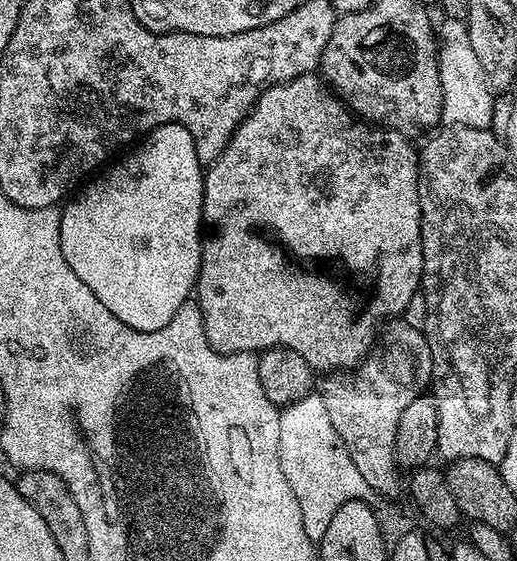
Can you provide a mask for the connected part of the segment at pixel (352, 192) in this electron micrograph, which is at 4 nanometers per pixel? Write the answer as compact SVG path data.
M306 73L294 77L291 81L282 81L280 85L270 85L268 89L257 98L251 112L240 125L235 128L235 133L229 139L225 151L211 165L206 166L203 174L203 246L201 247L201 267L199 277L195 281L193 290L194 300L203 312L203 326L207 341L219 353L246 353L258 354L264 349L288 349L297 351L305 363L319 375L331 375L336 371L350 371L363 362L364 357L371 352L377 341L377 330L388 319L398 318L406 314L409 299L420 292L423 279L423 240L421 239L421 203L419 202L419 154L416 146L411 146L412 138L398 129L388 129L378 123L368 123L360 119L335 96L334 92L315 73Z

